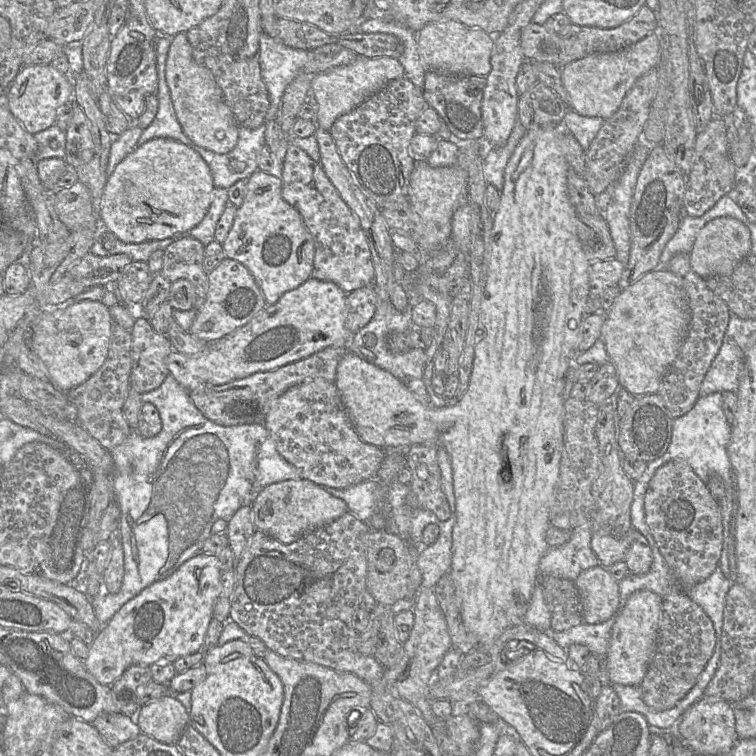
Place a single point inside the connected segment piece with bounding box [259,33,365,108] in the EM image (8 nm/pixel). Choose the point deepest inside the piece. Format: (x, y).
(280, 64)

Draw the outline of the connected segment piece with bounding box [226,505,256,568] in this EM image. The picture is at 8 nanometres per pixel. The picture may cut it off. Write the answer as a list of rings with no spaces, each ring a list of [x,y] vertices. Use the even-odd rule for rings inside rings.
[[[249,505],[240,507],[231,517],[231,519],[227,521],[226,535],[229,539],[229,546],[234,554],[235,568],[236,562],[239,561],[239,559],[241,558],[242,553],[247,545],[247,542],[255,531],[256,527],[253,523],[252,507]]]

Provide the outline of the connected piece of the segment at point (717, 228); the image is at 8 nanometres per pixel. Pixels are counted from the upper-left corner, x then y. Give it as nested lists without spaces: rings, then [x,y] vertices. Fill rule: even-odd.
[[[720,217],[709,221],[698,233],[689,252],[693,271],[703,278],[730,274],[736,265],[751,254],[751,234],[748,226],[735,218]]]

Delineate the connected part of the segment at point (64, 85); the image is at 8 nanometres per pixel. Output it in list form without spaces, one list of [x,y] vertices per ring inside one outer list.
[[[30,65],[21,68],[6,94],[10,111],[31,134],[53,125],[60,108],[66,106],[74,95],[73,78],[59,72],[51,65]]]

